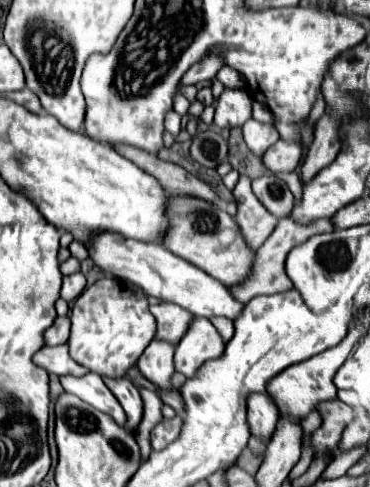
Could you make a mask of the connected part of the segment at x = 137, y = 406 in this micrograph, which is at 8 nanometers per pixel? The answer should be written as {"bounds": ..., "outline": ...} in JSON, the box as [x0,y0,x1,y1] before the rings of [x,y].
{"bounds":[104,379,144,429],"outline":[[[104,379],[104,383],[110,387],[110,391],[116,395],[116,399],[120,401],[120,405],[124,407],[126,415],[128,415],[128,429],[136,429],[138,423],[142,421],[142,413],[144,413],[144,403],[140,397],[138,387],[128,379]]]}

